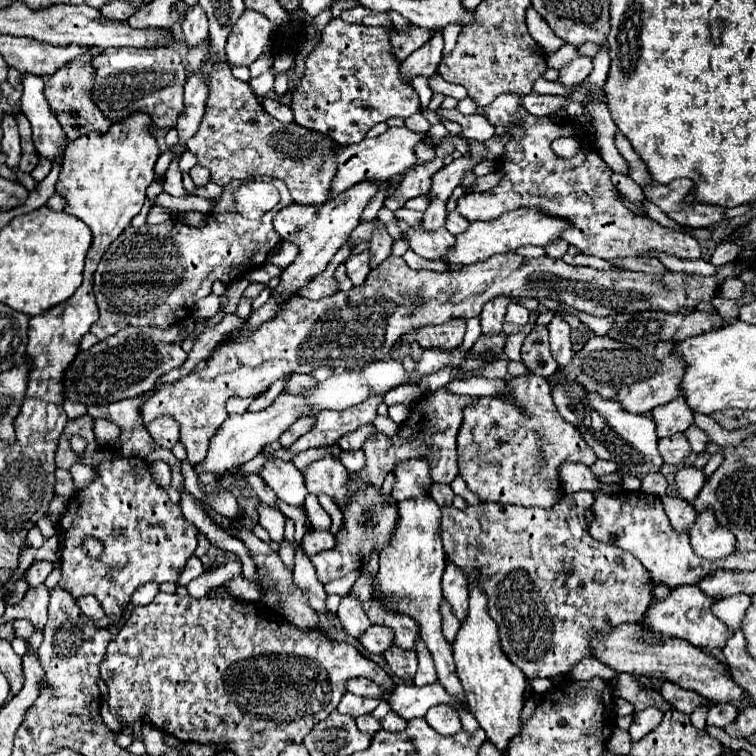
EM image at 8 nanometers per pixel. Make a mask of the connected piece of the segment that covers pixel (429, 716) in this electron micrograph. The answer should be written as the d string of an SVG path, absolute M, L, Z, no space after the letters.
M437 704L437 706L429 708L429 712L425 714L425 720L429 722L431 728L435 728L443 736L451 736L461 730L459 714L449 704Z

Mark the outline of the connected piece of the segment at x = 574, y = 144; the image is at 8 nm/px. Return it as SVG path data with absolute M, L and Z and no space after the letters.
M557 138L551 144L553 152L557 156L565 156L565 158L573 158L573 154L577 154L577 150L581 150L581 140L579 138Z

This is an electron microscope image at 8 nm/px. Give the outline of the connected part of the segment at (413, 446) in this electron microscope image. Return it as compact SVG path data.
M437 390L433 394L421 396L421 400L411 408L411 414L405 424L401 424L399 434L383 436L375 434L363 444L363 452L367 456L367 466L361 472L351 472L355 482L349 486L349 494L364 484L381 486L387 472L395 468L397 462L405 458L425 458L431 464L433 482L451 484L457 476L457 456L455 456L455 440L457 430L461 426L461 410L473 402L473 396L457 396L445 390Z

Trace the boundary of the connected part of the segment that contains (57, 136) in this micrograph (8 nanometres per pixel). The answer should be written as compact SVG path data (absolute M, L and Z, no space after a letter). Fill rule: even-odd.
M23 74L23 96L21 96L21 112L29 118L33 128L33 144L37 154L53 160L61 154L65 144L65 132L61 124L51 114L51 108L43 96L43 78L35 74Z

